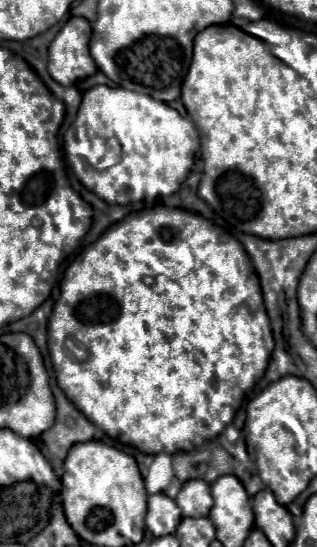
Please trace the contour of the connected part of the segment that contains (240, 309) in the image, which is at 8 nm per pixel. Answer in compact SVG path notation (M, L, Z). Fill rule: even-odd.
M166 205L130 213L120 223L114 223L112 227L108 227L106 233L96 243L83 249L76 257L76 261L64 273L62 295L56 301L56 309L52 311L50 323L48 323L48 349L52 355L52 365L54 365L54 373L58 379L58 387L84 413L84 417L90 423L98 425L112 439L132 445L146 455L156 455L162 451L168 455L176 451L192 451L204 441L218 437L224 431L224 427L232 423L234 413L242 405L247 392L264 375L274 347L270 321L264 309L262 289L258 283L256 269L252 267L252 261L248 253L244 251L244 247L238 243L238 239L231 234L228 235L227 232L224 233L212 221L204 219L198 213L194 215L192 211L172 209ZM66 337L74 337L78 343L82 343L88 351L88 359L84 361L70 359L64 349Z

